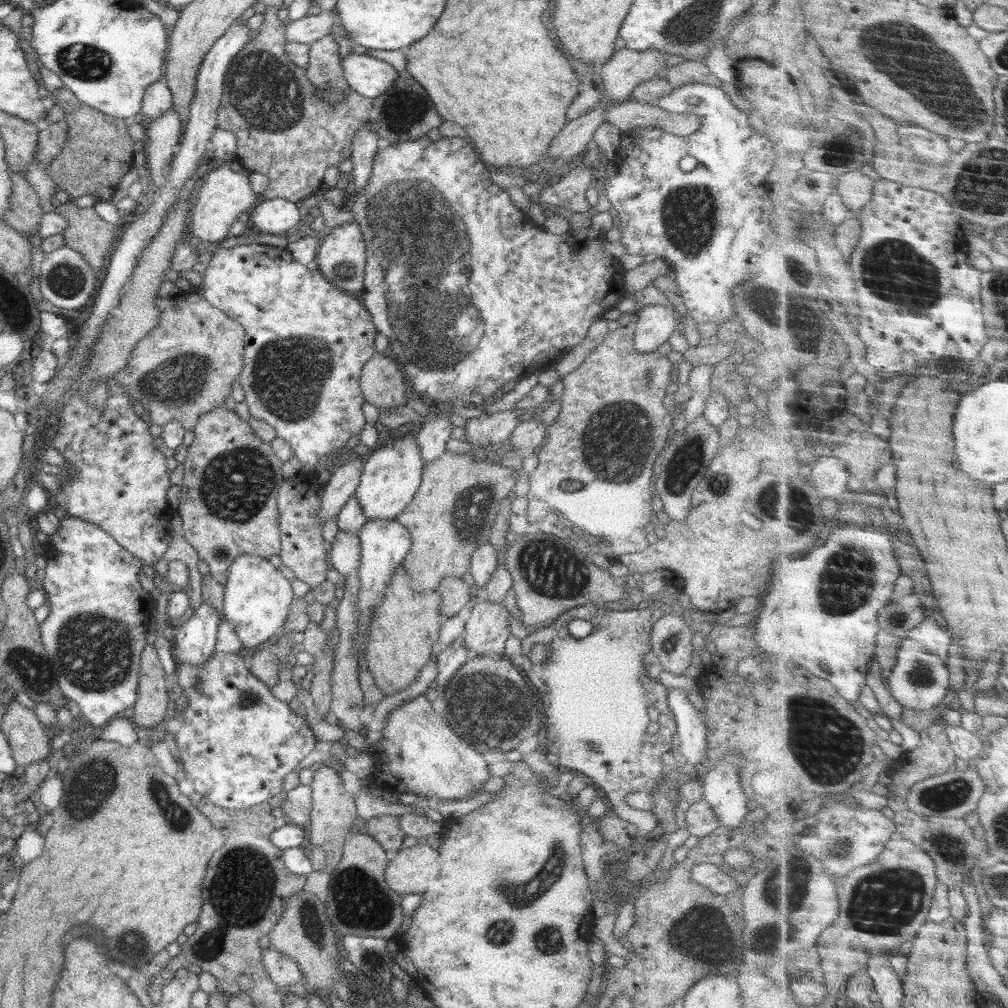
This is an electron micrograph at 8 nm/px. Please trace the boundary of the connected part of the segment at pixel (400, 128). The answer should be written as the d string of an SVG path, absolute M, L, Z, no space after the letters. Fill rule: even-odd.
M406 69L398 71L396 84L392 84L384 94L380 94L374 100L374 110L370 112L370 124L384 140L380 140L382 144L392 145L402 142L410 142L410 140L418 140L422 135L426 135L428 131L442 125L442 118L438 116L438 112L434 110L434 104L430 102L430 96L426 94L426 90L410 76ZM394 114L396 114L396 128L394 128Z

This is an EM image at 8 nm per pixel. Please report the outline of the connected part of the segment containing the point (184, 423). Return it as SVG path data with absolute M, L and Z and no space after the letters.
M195 288L181 293L173 290L166 295L162 294L162 297L155 300L155 305L160 311L157 327L136 343L127 362L128 368L114 374L113 382L119 383L133 401L142 404L146 410L144 418L149 423L163 427L169 422L178 421L185 430L193 431L201 414L225 404L232 383L240 377L244 368L244 327L212 306L201 291Z

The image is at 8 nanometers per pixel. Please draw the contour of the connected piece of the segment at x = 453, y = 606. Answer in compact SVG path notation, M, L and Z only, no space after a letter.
M454 576L444 578L437 593L441 596L440 613L443 619L457 616L462 608L471 604L469 587L464 580Z

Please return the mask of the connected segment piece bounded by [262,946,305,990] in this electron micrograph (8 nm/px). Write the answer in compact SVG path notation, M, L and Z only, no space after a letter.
M270 946L263 951L262 956L266 972L274 984L289 990L288 987L292 984L305 981L300 967L283 952L278 952Z

